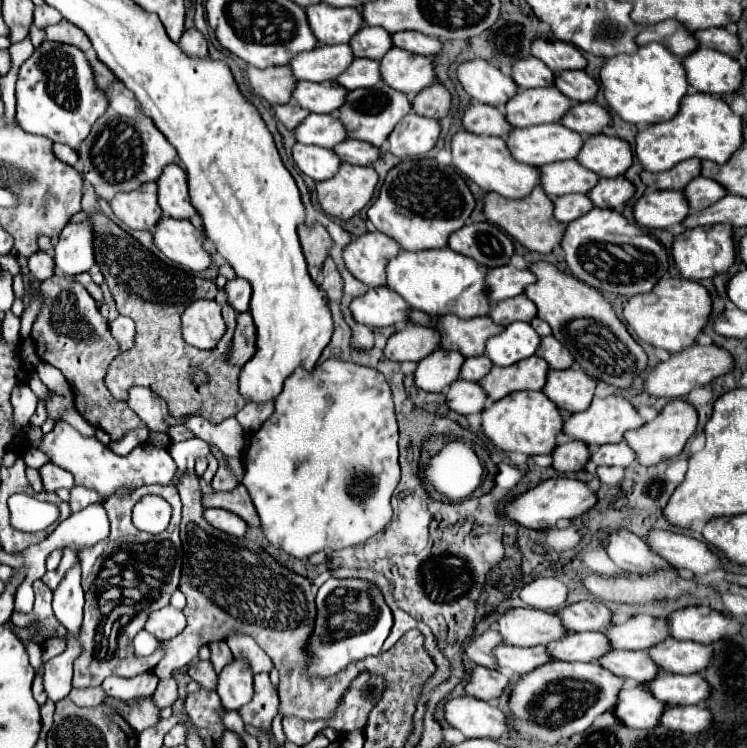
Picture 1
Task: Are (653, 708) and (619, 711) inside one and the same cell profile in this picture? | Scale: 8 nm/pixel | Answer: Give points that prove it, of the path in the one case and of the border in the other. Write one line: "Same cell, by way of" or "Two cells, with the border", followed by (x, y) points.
Same cell, by way of (636, 706)

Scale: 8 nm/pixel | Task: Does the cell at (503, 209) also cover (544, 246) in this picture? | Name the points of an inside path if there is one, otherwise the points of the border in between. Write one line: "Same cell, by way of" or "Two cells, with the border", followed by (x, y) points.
Same cell, by way of (523, 235)

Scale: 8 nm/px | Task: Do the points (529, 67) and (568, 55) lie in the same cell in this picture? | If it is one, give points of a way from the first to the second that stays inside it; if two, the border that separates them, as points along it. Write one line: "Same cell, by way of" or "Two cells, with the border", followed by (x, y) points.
Two cells, with the border (531, 55), (535, 56), (536, 58), (539, 58), (554, 73)

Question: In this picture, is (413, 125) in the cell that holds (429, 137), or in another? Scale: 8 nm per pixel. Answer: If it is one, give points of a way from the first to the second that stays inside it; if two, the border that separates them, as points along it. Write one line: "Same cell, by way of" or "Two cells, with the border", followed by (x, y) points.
Same cell, by way of (423, 126)

